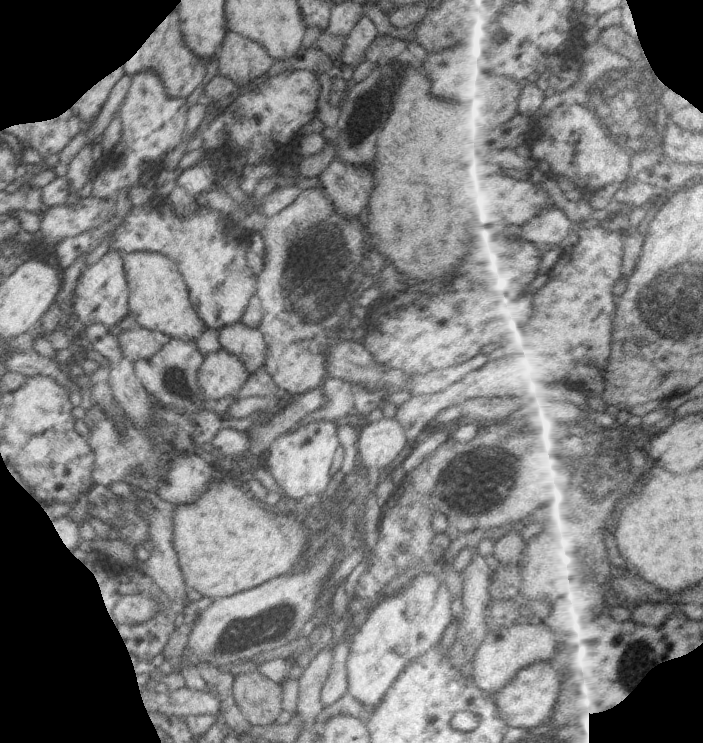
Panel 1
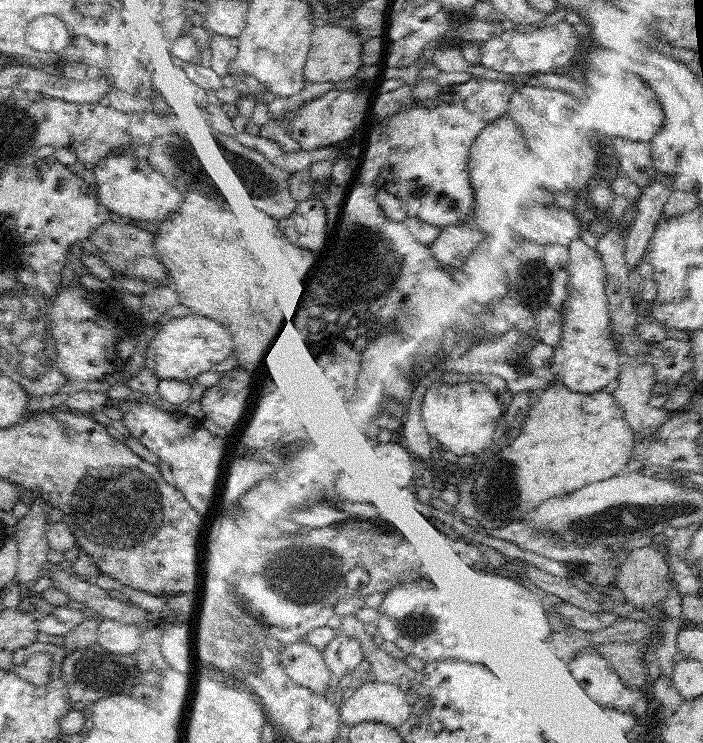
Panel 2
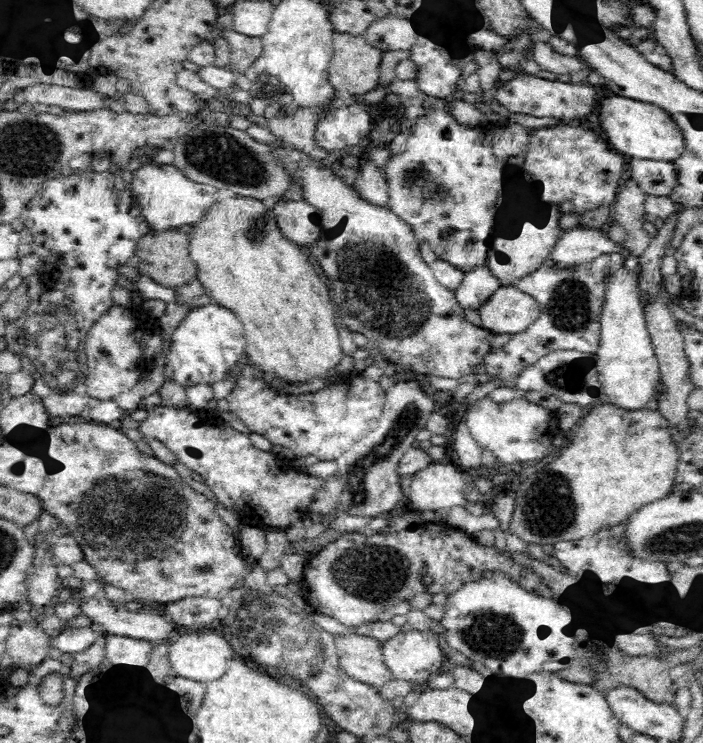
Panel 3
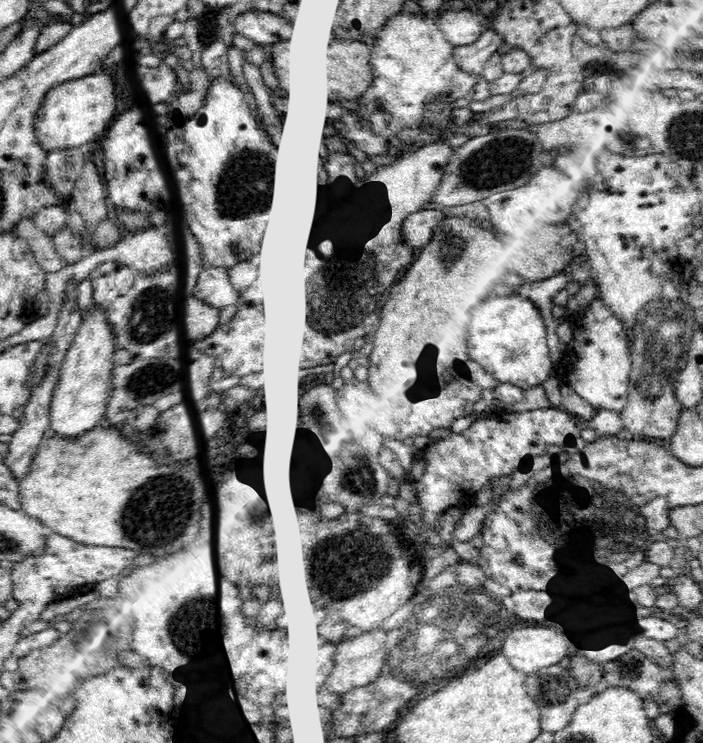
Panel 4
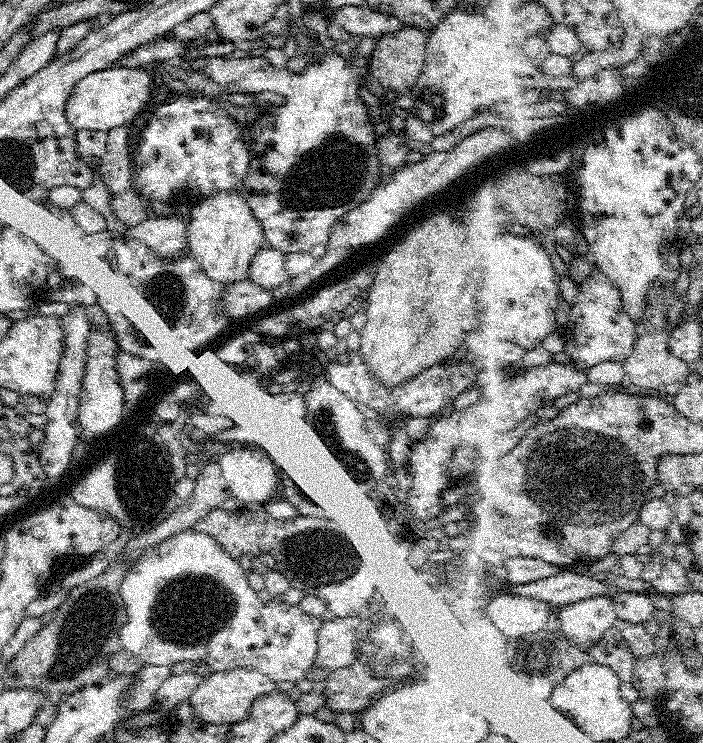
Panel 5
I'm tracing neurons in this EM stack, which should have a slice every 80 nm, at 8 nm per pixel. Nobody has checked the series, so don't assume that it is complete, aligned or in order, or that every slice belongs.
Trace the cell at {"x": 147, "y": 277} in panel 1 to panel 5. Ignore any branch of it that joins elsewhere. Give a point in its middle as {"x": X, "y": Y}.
{"x": 222, "y": 235}

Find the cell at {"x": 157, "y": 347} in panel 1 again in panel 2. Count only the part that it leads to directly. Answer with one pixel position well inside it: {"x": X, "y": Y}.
{"x": 542, "y": 225}

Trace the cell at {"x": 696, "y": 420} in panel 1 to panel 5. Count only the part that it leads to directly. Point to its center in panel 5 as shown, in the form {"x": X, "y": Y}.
{"x": 514, "y": 615}

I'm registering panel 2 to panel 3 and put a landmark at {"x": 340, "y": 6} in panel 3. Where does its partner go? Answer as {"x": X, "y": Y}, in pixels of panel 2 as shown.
{"x": 319, "y": 0}

